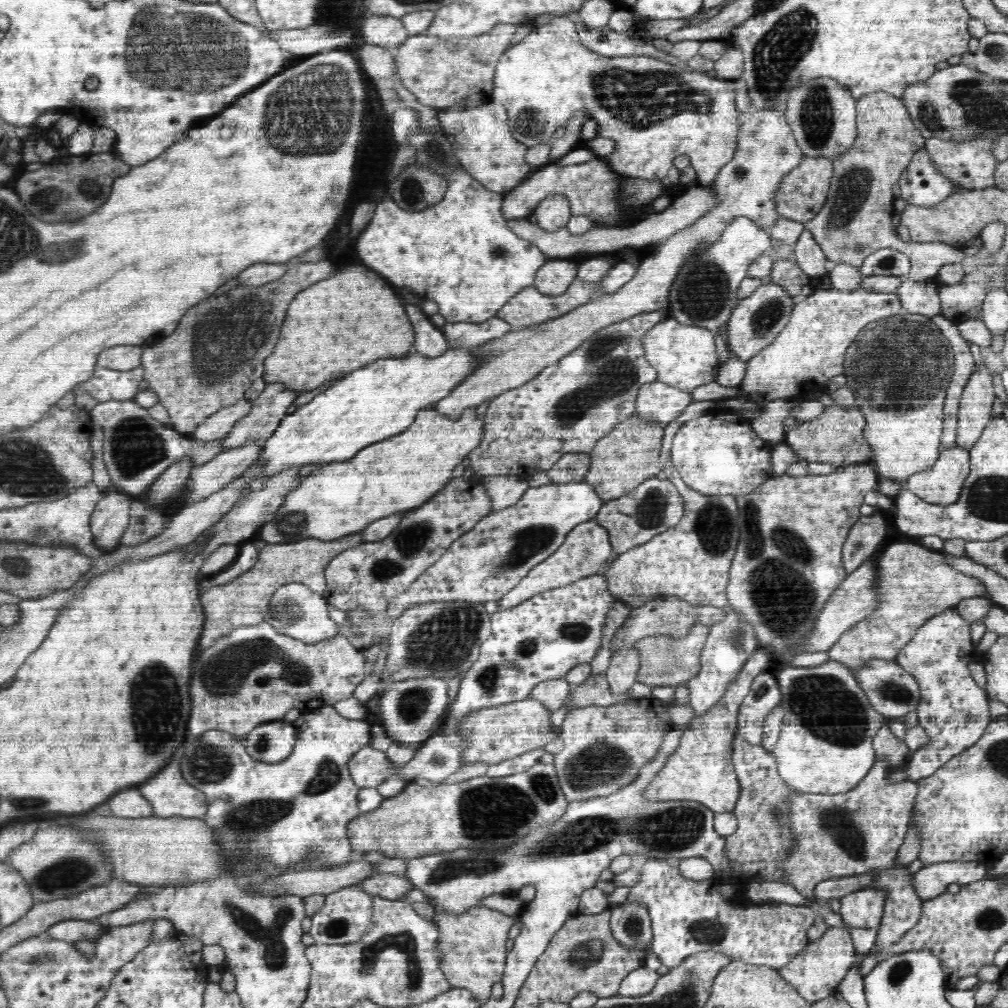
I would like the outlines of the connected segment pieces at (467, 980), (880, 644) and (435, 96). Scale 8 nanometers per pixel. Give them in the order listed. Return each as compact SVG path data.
M482 906L465 909L462 913L436 912L432 922L436 923L436 952L444 978L453 988L468 990L474 1001L483 1006L491 997L492 986L503 979L511 946L508 932L515 919Z
M908 538L893 540L893 543L882 552L876 564L876 578L876 608L864 620L846 630L828 650L829 660L838 660L846 664L852 672L856 672L868 660L878 660L878 658L895 660L900 650L912 640L915 632L926 624L927 620L939 615L942 611L951 610L960 604L961 600L974 597L990 598L990 593L987 592L979 577L966 575L952 568L942 555L942 551L930 550L925 546L910 542Z
M500 23L492 32L472 39L442 39L426 33L408 37L393 52L401 83L424 106L437 110L452 107L467 110L491 100L496 65L508 50L517 26Z

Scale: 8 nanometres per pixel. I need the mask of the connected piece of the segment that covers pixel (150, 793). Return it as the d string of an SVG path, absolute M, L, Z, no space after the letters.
M172 760L156 776L136 789L150 805L156 816L170 818L202 818L207 812L205 794L184 781L179 760Z

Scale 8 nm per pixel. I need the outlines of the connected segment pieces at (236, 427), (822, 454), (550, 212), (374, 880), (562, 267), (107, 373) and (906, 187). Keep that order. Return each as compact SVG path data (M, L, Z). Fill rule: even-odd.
M267 384L258 398L253 400L253 407L248 416L238 419L233 424L232 430L221 439L222 451L244 446L246 442L252 440L267 439L279 427L281 420L287 415L286 410L293 404L296 398L304 392L294 392L288 390L283 384Z
M840 405L826 408L814 420L801 421L788 428L787 443L800 456L809 462L829 462L835 467L855 463L871 463L874 458L872 447L865 441L863 432L866 419L856 407L845 409Z
M552 194L538 204L533 215L542 231L557 232L567 227L571 217L568 199L561 194Z
M405 873L374 874L361 880L355 886L362 888L364 892L374 896L384 897L388 900L400 900L403 895L414 889L414 884Z
M554 259L537 272L533 286L543 294L560 296L577 278L581 264L565 259Z
M96 365L92 377L77 385L77 390L92 396L98 402L107 400L133 400L140 392L145 371L139 367L128 371L101 368Z
M925 148L914 153L908 168L902 172L897 183L901 190L900 197L909 204L921 207L934 206L954 192L963 190L956 188L950 179L944 178L936 170L936 163L932 163Z

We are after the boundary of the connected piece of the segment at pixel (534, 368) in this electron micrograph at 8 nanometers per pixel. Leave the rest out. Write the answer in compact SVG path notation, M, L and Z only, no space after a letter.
M758 109L749 112L742 119L740 132L736 136L736 154L720 169L712 187L715 200L719 200L708 212L705 212L694 224L676 232L666 242L653 250L639 264L636 275L620 287L618 292L603 299L593 300L557 319L550 319L538 326L530 326L521 331L510 331L500 338L482 345L482 353L489 354L483 359L480 368L468 379L453 388L442 400L434 404L438 411L452 420L457 420L464 410L477 407L488 398L518 388L538 376L544 368L557 364L563 356L576 350L594 332L610 324L620 322L646 312L667 312L668 297L672 284L680 270L689 262L694 252L714 245L724 233L730 220L746 216L754 220L760 228L769 230L781 218L776 209L774 194L782 184L784 176L796 168L803 158L793 135L791 126L785 119L784 110Z

